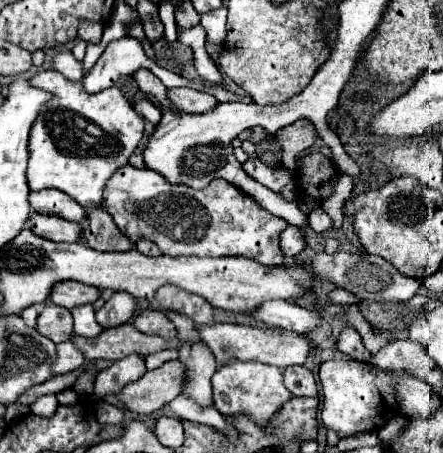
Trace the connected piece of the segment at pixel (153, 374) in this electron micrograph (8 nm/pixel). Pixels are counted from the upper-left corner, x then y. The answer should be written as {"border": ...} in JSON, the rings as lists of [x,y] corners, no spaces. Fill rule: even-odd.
{"border":[[[179,359],[170,360],[158,369],[148,370],[144,379],[126,385],[118,399],[126,403],[128,411],[150,415],[182,393],[184,379],[186,373]]]}

